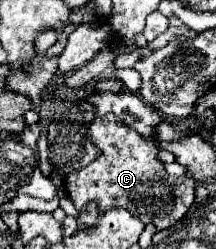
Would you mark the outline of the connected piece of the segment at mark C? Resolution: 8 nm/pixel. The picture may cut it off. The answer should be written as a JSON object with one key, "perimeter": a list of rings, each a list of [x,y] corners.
{"perimeter":[[[113,113],[97,117],[91,123],[91,139],[103,155],[65,179],[65,191],[79,211],[89,201],[99,203],[99,213],[111,207],[125,207],[141,217],[143,223],[153,223],[159,231],[175,225],[189,211],[195,199],[195,181],[187,175],[173,179],[165,173],[163,163],[157,159],[159,147],[151,139],[143,139]]]}

